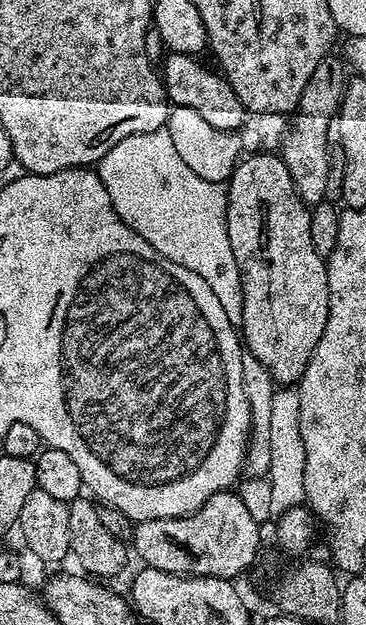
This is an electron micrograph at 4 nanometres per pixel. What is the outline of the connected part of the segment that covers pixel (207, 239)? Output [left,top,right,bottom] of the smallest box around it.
[97,128,243,327]

